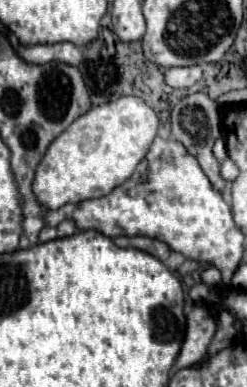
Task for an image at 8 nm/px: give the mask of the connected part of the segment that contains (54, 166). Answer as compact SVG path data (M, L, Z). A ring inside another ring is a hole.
M119 97L77 117L47 149L35 173L35 195L47 209L103 197L127 181L145 159L159 129L159 117L141 97Z

